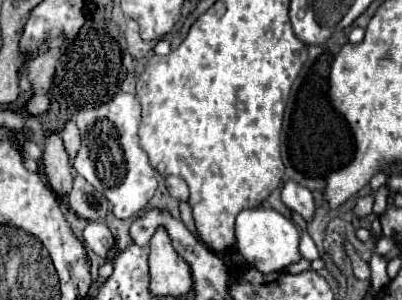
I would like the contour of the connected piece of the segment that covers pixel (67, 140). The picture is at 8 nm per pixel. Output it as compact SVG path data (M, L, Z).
M68 120L68 122L64 124L64 128L62 128L60 136L62 136L64 146L66 146L66 152L68 152L70 160L72 160L72 158L76 156L78 148L80 148L80 130L78 130L76 122L74 122L74 120Z

